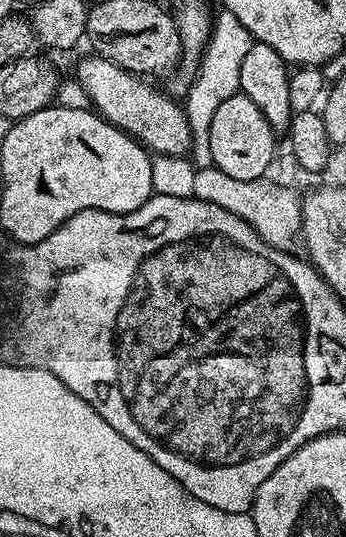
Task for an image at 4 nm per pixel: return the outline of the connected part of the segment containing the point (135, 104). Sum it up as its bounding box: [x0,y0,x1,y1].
[77,54,192,156]

